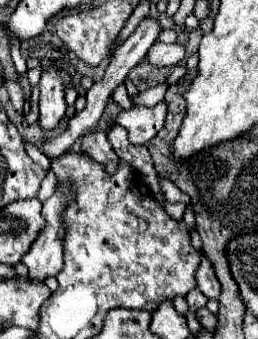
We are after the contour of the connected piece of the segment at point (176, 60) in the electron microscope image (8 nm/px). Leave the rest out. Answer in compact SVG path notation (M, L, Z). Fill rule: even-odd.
M156 42L156 44L152 44L152 48L146 54L146 60L156 68L176 66L182 62L182 58L184 58L184 46L180 46L180 44Z

